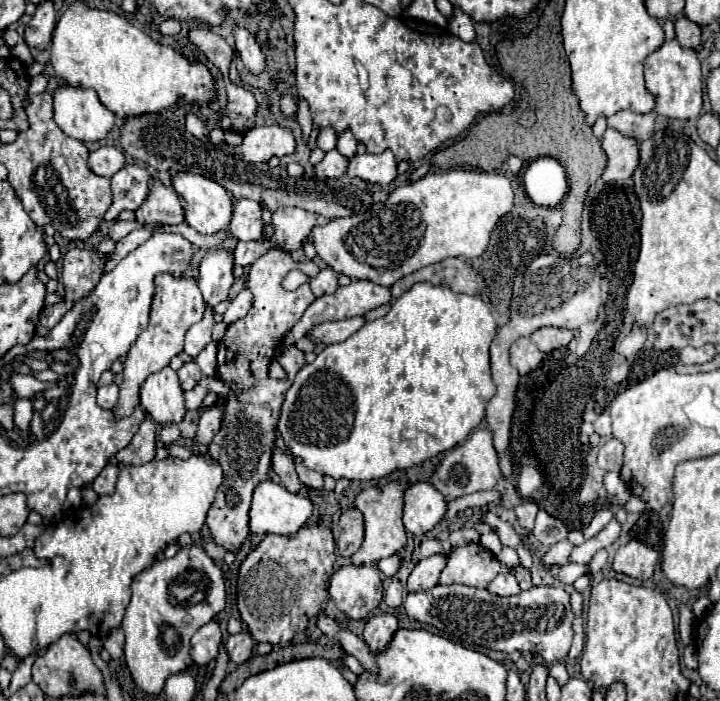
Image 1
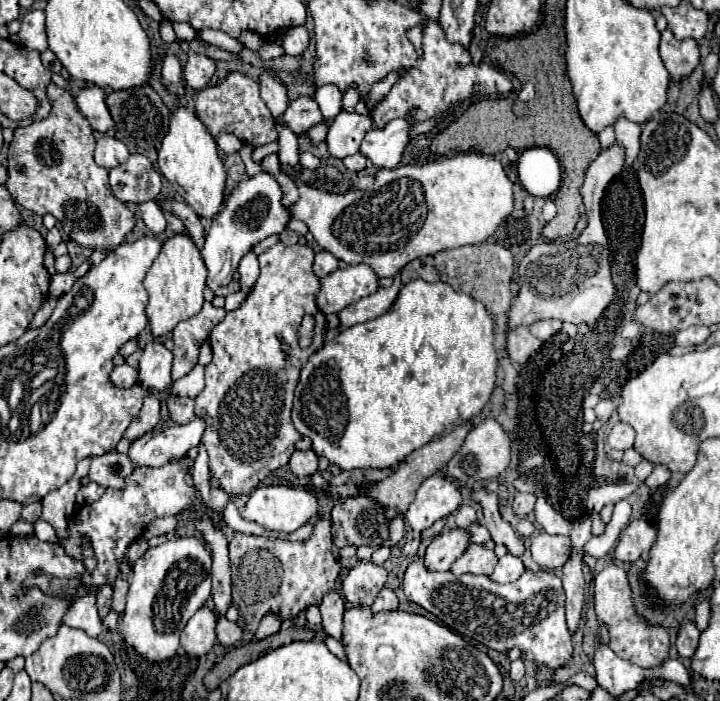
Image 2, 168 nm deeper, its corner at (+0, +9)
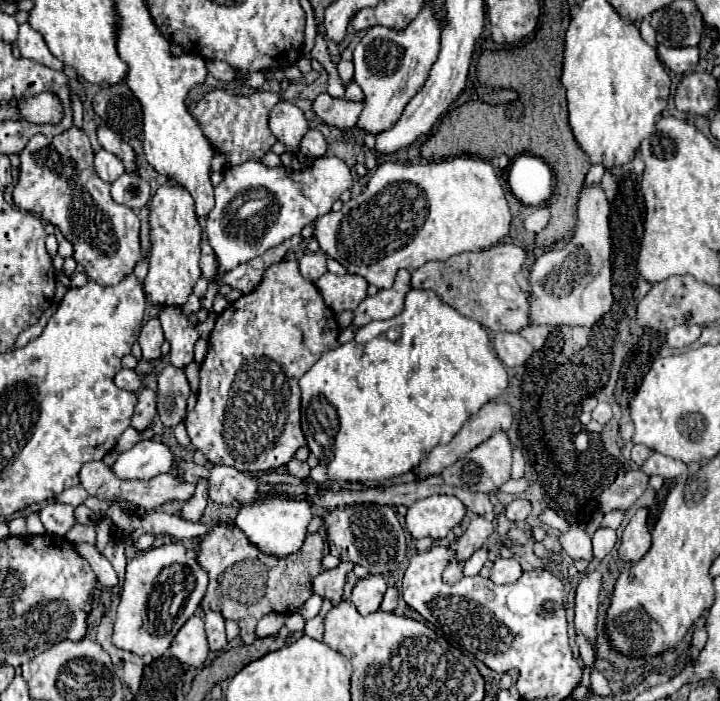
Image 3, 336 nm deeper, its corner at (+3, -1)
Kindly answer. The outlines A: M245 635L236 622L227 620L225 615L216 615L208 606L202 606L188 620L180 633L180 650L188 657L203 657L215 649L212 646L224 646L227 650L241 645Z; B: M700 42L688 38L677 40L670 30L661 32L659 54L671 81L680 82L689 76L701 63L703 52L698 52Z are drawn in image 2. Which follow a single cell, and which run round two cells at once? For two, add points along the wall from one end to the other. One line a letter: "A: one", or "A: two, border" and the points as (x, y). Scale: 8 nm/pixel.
A: two, border (217, 615), (214, 630), (218, 645)
B: one

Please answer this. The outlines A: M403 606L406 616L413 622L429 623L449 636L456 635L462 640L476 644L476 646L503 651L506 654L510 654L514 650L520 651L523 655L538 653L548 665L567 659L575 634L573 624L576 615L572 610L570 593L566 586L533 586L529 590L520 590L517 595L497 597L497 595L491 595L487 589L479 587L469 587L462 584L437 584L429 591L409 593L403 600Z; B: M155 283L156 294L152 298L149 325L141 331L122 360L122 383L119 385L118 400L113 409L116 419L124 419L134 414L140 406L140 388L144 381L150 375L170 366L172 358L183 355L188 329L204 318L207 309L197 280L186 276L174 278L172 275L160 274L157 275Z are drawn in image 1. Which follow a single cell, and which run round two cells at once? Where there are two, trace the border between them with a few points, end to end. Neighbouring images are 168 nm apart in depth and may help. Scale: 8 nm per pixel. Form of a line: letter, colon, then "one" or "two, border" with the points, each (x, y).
A: one
B: one

